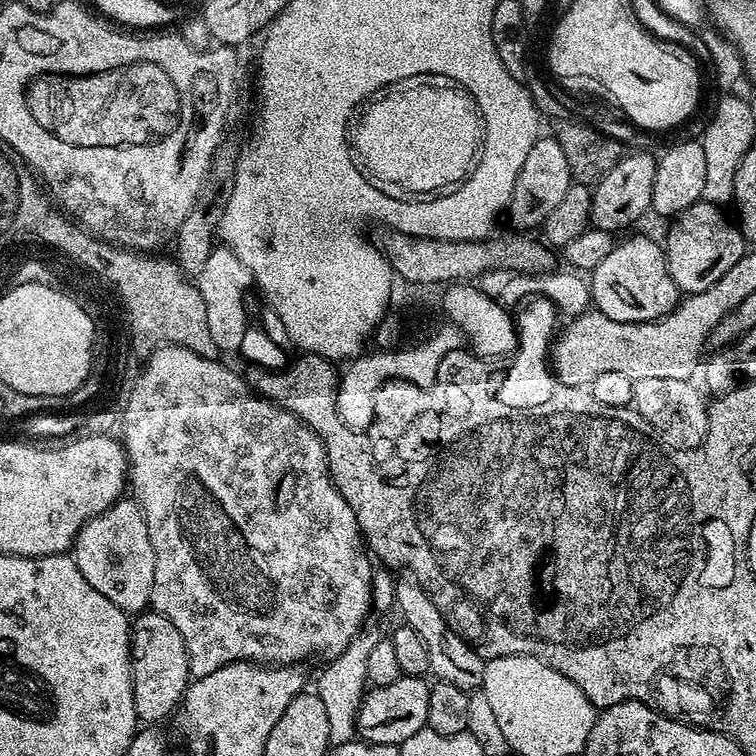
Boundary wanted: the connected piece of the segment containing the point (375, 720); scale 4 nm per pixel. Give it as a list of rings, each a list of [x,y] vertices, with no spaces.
[[[400,675],[390,686],[369,687],[360,699],[360,708],[356,711],[355,731],[359,739],[365,744],[394,744],[400,745],[406,742],[406,738],[411,738],[413,734],[418,734],[428,723],[426,710],[430,707],[430,684],[423,676]]]

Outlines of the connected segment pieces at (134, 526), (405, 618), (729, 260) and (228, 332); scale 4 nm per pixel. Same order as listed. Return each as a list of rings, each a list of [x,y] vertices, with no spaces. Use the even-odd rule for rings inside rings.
[[[121,498],[102,514],[90,517],[76,535],[72,557],[90,586],[126,614],[138,614],[149,607],[154,584],[154,546],[150,546],[150,530],[146,530],[146,518],[135,499]]]
[[[411,575],[404,576],[395,581],[394,584],[394,608],[400,611],[400,620],[408,624],[422,638],[426,644],[426,654],[430,654],[431,675],[436,680],[450,682],[450,686],[458,686],[464,692],[472,694],[484,683],[483,656],[476,653],[475,647],[465,640],[463,635],[453,625],[444,621],[444,615],[434,606],[434,602],[426,594],[421,584],[412,579]]]
[[[702,198],[669,223],[672,225],[668,228],[668,237],[662,240],[662,247],[670,278],[681,293],[710,290],[710,286],[730,270],[730,266],[744,257],[744,233],[720,212],[723,211],[717,205],[707,204]]]
[[[227,246],[213,247],[210,258],[206,258],[206,266],[202,266],[202,274],[198,277],[198,287],[202,294],[202,302],[206,302],[206,322],[210,325],[212,347],[218,353],[239,353],[243,335],[250,327],[248,321],[248,290],[254,281],[250,270],[238,262],[238,258]]]

